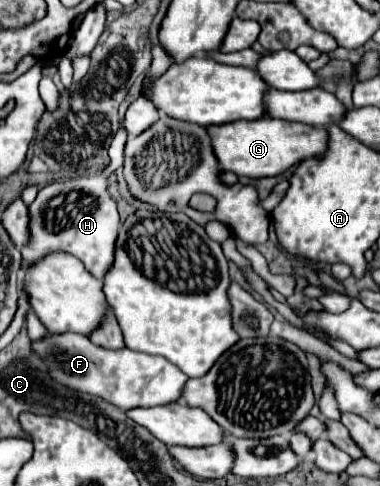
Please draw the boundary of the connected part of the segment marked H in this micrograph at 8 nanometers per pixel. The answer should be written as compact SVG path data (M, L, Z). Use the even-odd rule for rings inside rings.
M106 169L98 177L56 181L40 189L36 201L30 205L30 243L22 249L22 259L34 265L54 251L64 251L80 259L96 279L104 279L114 263L114 243L120 227L116 203L106 193L106 177L110 173L112 169Z

